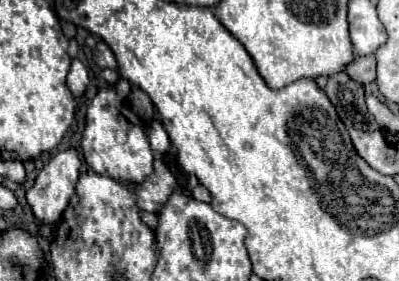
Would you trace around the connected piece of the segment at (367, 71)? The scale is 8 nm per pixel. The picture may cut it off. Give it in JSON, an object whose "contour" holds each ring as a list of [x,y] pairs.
{"contour":[[[357,56],[353,60],[353,64],[347,66],[345,70],[357,84],[367,86],[371,82],[375,82],[377,76],[377,64],[375,64],[375,56]]]}

